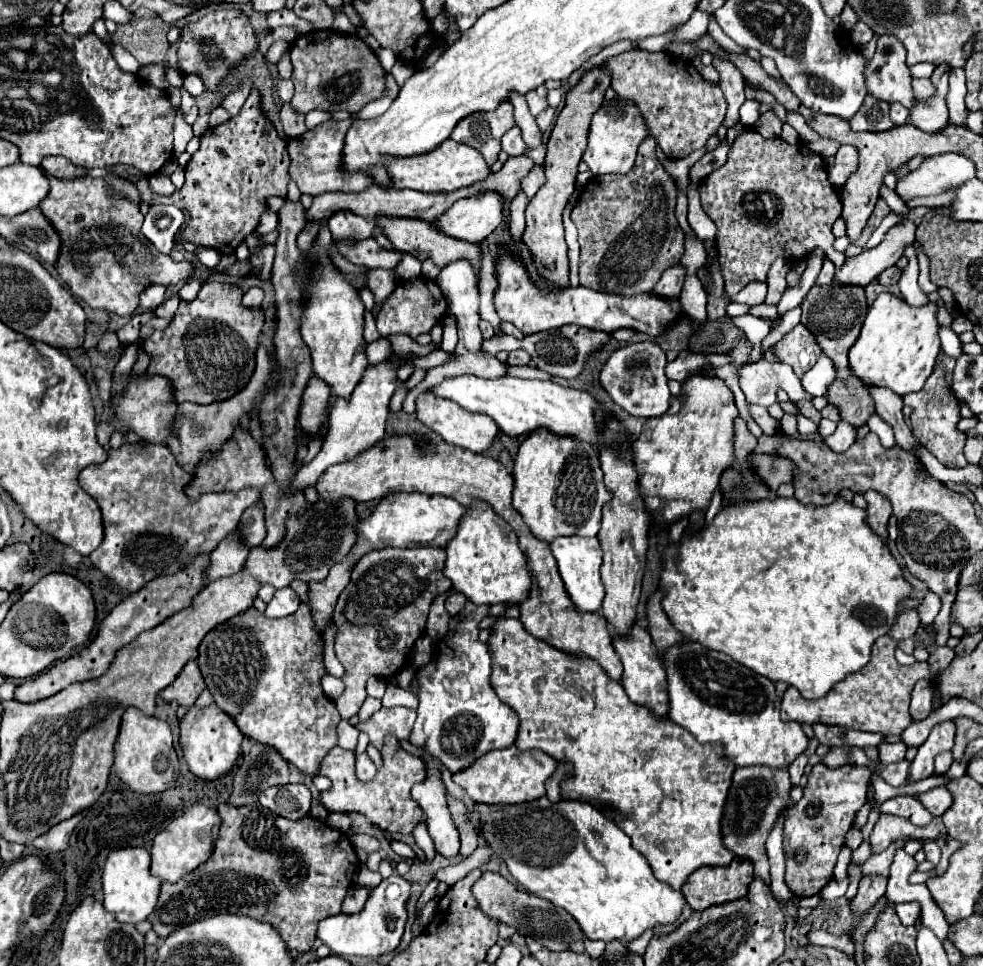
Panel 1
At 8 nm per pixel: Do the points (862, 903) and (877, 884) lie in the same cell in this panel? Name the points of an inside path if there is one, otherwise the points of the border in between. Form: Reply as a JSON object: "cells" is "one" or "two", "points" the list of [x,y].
{"cells":"one","points":[[875,894]]}

